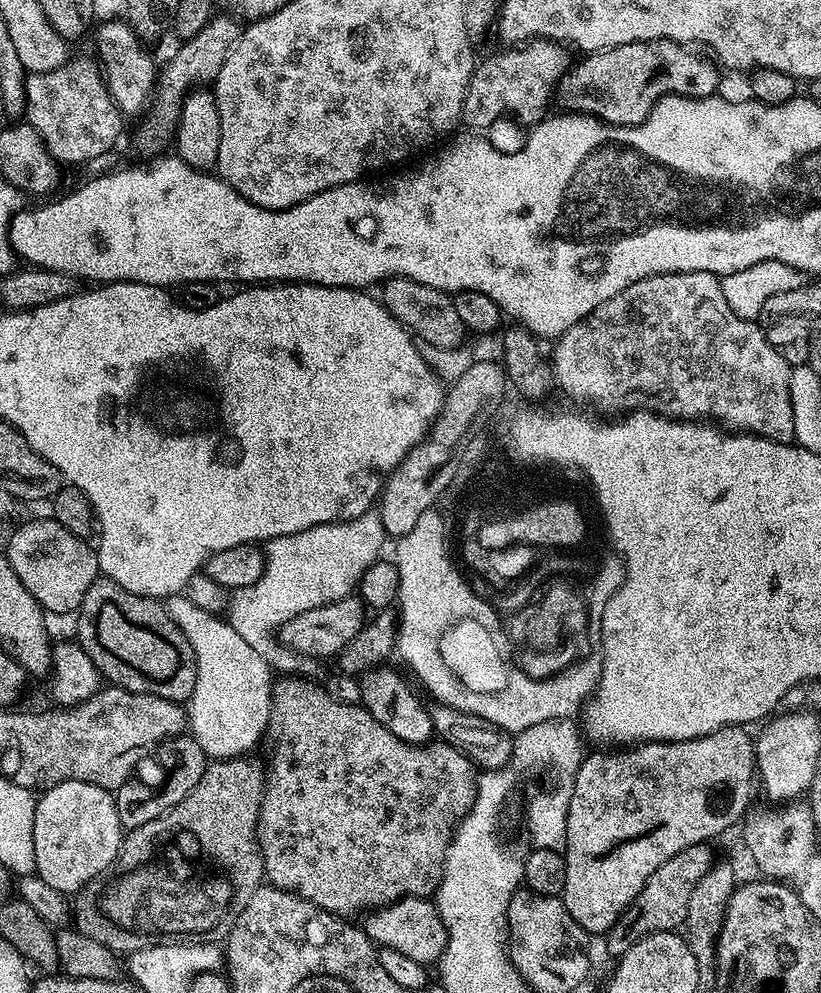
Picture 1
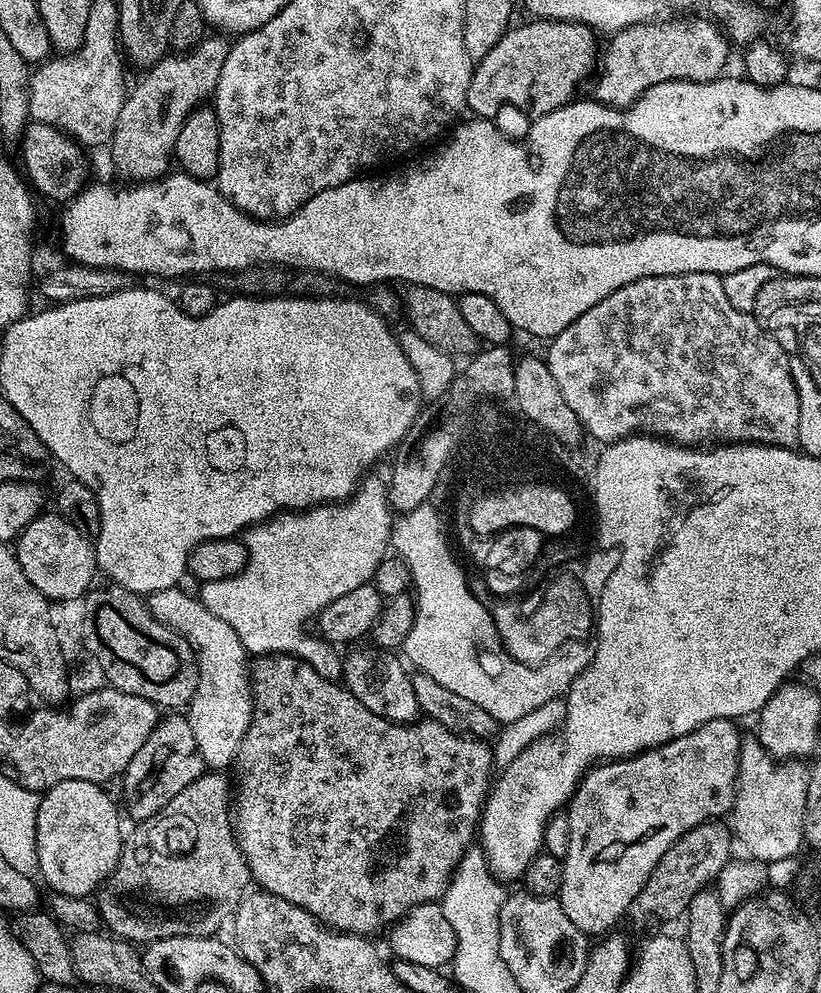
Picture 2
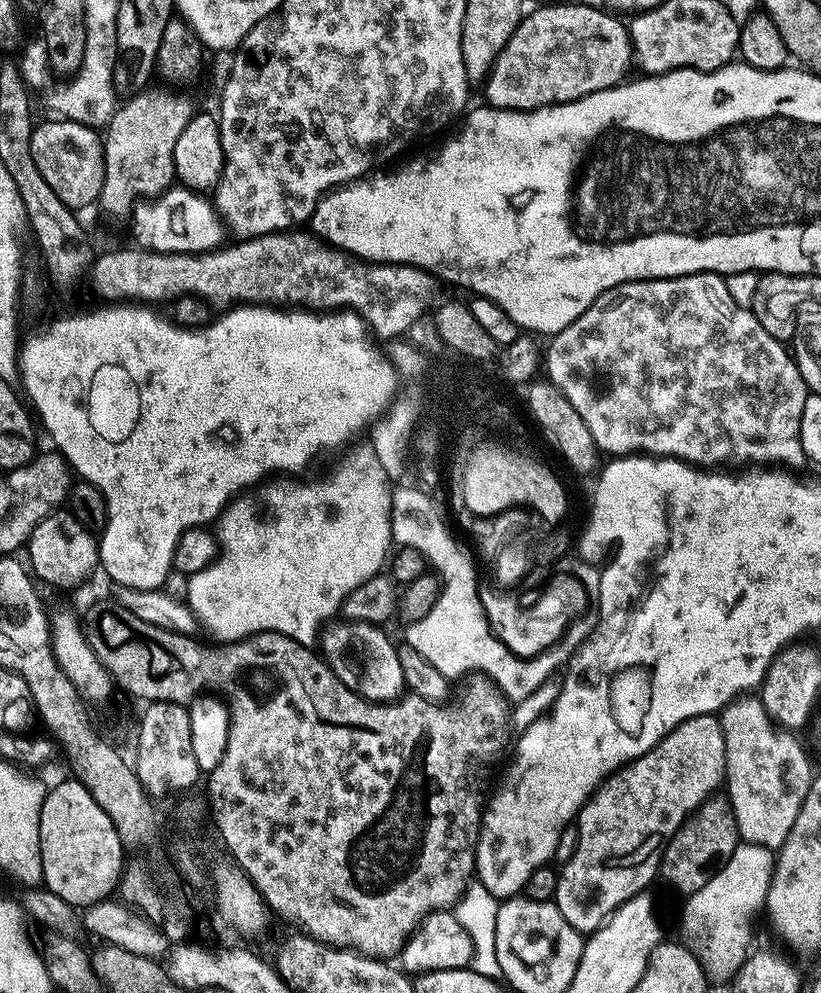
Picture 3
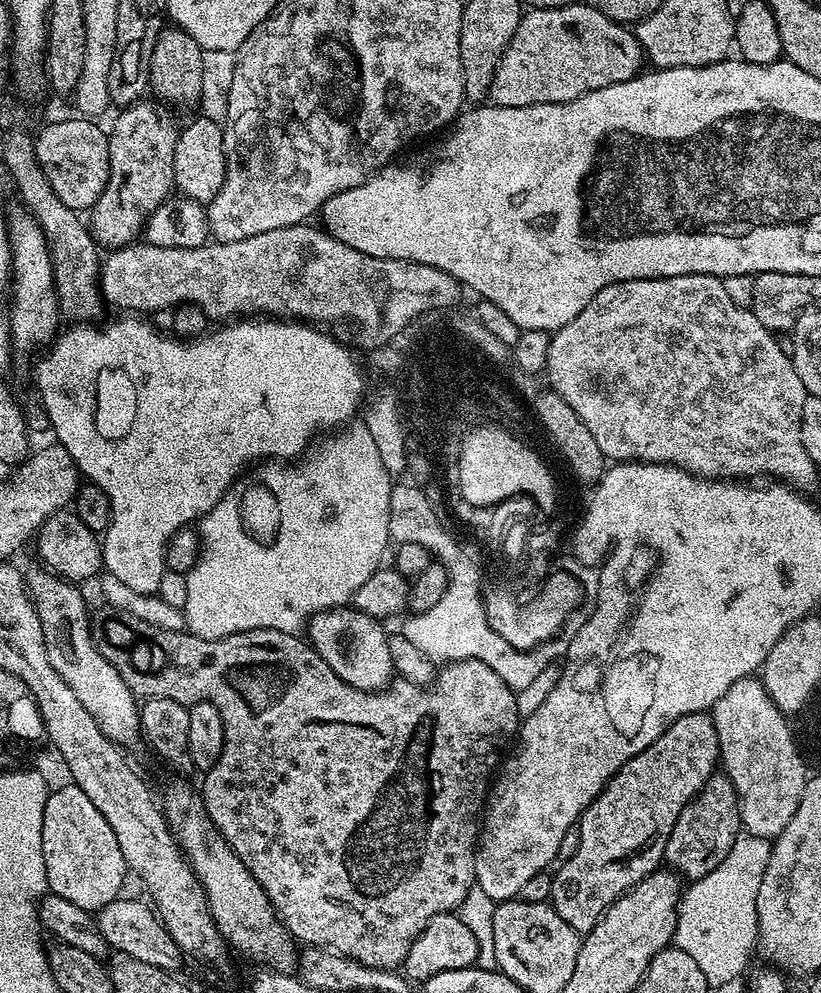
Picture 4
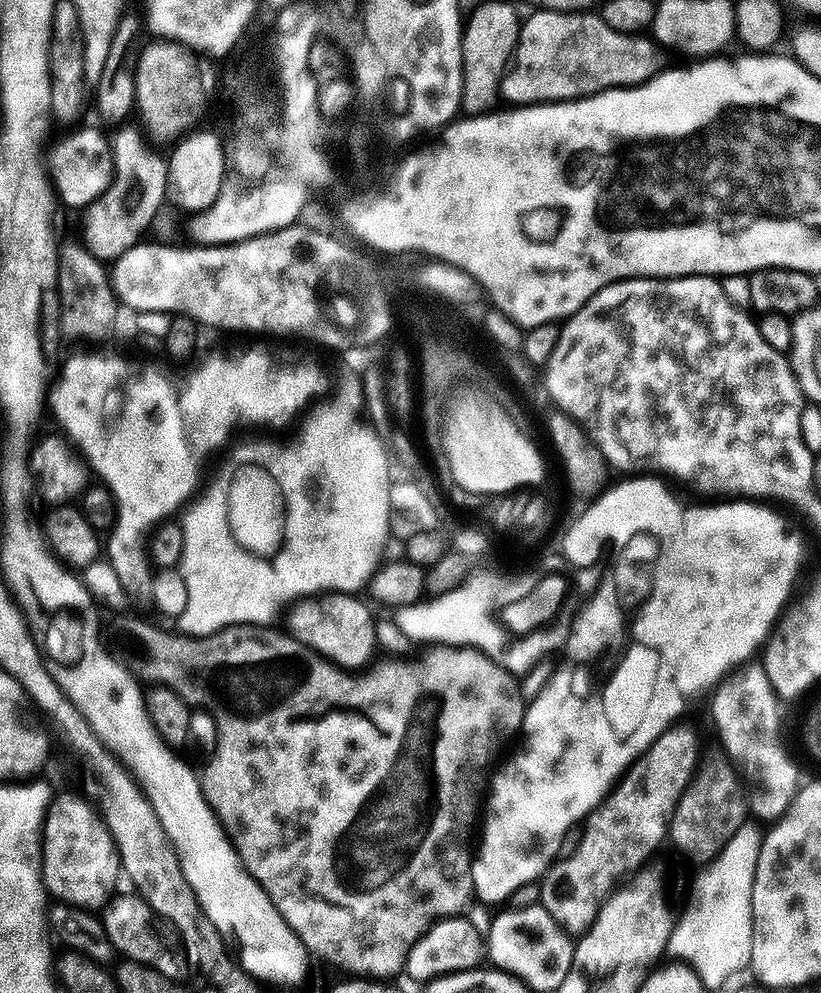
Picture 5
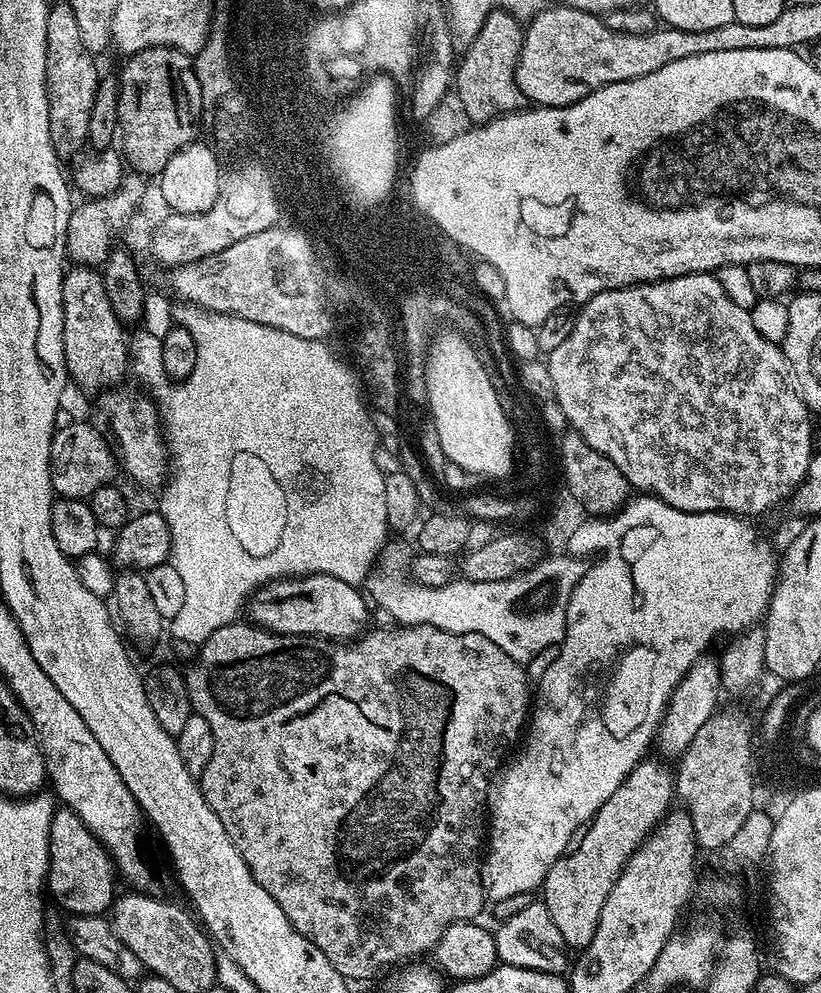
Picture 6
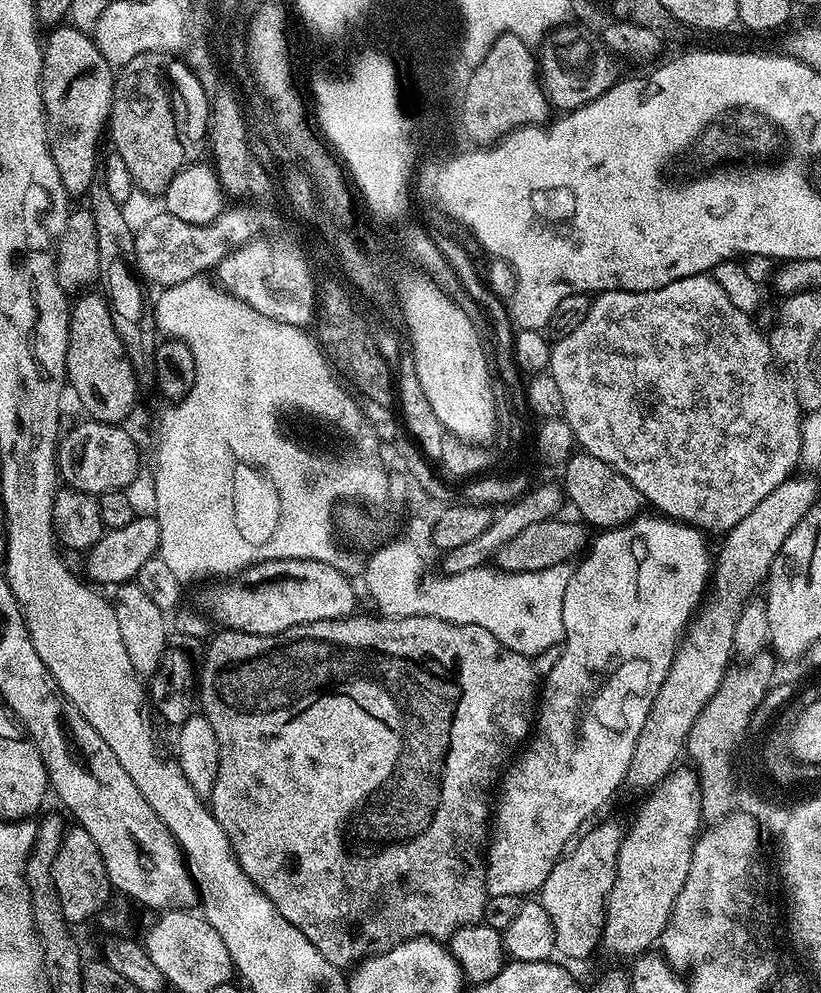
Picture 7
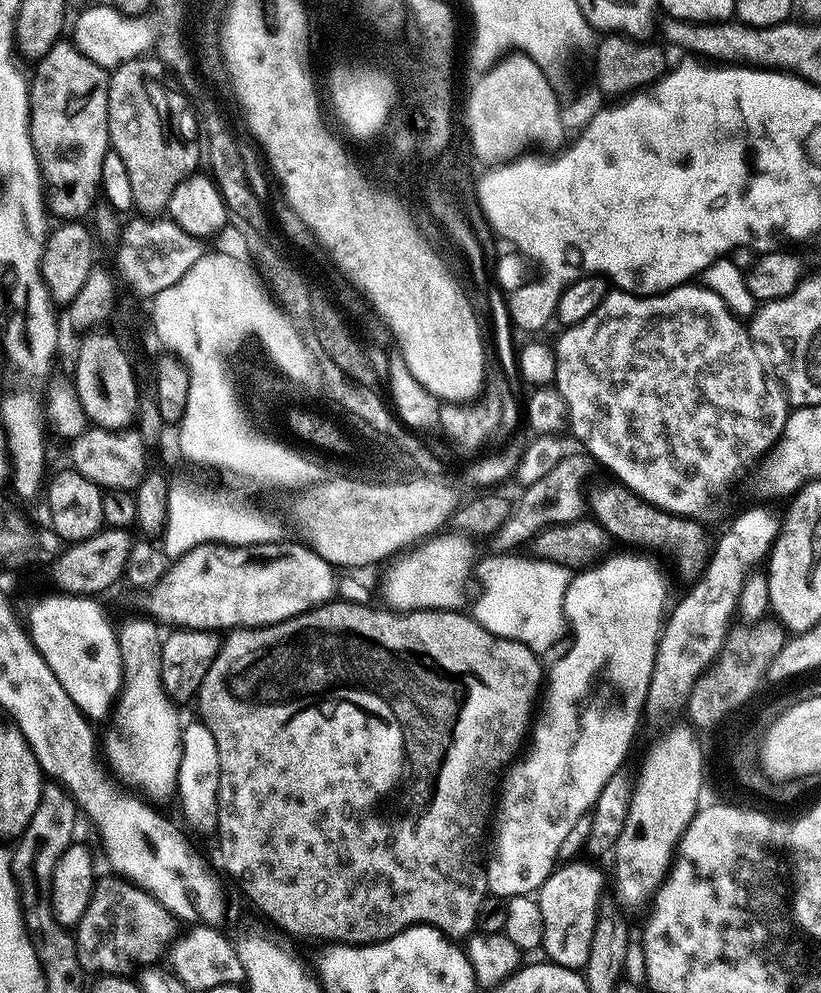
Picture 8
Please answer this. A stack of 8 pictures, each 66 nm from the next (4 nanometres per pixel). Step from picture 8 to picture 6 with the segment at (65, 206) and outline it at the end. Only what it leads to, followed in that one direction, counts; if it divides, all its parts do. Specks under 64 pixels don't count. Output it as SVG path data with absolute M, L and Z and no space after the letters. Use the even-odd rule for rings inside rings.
M67 2L53 3L46 18L46 78L48 79L48 109L50 110L50 138L61 158L72 156L80 147L88 144L90 110L94 106L94 94L102 79L96 73L93 53L86 50L82 34L78 34L78 22L74 22L74 10Z

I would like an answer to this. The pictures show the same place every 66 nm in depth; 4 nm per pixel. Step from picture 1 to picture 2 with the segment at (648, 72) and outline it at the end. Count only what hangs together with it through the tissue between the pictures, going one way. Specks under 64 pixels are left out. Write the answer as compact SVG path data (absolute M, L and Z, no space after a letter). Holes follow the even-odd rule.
M689 15L689 20L684 18L661 18L653 20L650 24L639 24L623 28L615 33L608 44L608 50L603 51L602 63L598 68L596 80L595 99L602 104L609 104L612 108L629 108L635 100L639 100L641 94L658 86L662 82L671 80L693 80L694 82L706 82L718 80L725 75L724 67L728 64L728 48L730 41L722 31L719 24L699 15Z

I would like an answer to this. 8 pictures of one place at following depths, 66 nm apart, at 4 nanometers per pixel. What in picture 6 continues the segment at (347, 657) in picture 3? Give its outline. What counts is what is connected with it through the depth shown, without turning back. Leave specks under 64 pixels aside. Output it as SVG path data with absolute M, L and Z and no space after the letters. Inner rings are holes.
M294 576L265 584L247 601L246 612L252 615L250 620L253 625L277 632L280 636L319 636L337 642L352 642L365 631L367 603L365 593L357 585L347 584L333 576Z

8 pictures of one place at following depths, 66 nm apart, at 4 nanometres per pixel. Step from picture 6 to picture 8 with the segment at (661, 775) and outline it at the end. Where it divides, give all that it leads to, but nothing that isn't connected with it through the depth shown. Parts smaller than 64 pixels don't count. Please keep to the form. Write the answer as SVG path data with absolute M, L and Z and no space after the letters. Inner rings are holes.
M561 863L540 887L538 899L544 923L542 952L553 964L563 968L583 969L590 958L590 942L594 942L594 928L600 916L604 892L604 872L592 864Z

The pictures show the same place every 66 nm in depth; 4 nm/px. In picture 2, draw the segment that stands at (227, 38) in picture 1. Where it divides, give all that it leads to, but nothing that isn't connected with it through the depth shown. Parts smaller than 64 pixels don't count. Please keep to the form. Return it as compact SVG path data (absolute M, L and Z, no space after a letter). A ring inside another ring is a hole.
M208 34L200 43L179 54L165 54L155 66L141 75L144 77L133 88L131 85L130 91L124 97L124 105L118 114L116 129L110 141L112 160L116 163L117 170L128 179L125 181L151 182L159 180L169 171L176 151L178 130L182 130L188 115L207 101L204 100L207 96L208 99L215 97L218 78L222 78L222 65L226 63L226 54L230 47L229 41L223 39L227 40L220 34Z

